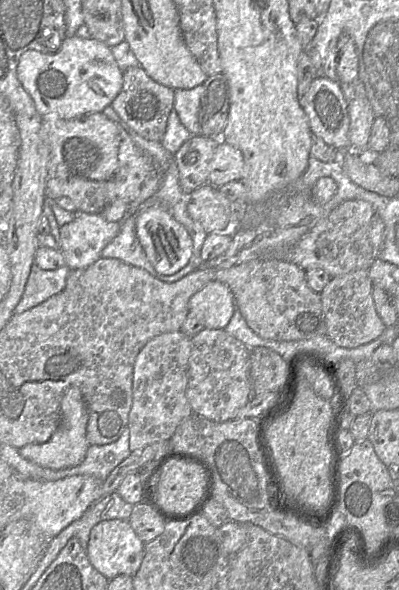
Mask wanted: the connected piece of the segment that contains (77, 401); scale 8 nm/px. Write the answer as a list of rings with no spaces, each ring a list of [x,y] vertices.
[[[70,386],[64,392],[60,404],[60,423],[51,438],[42,444],[28,444],[18,449],[19,454],[44,468],[59,470],[79,465],[88,449],[86,427],[88,413],[82,393],[77,386]]]

